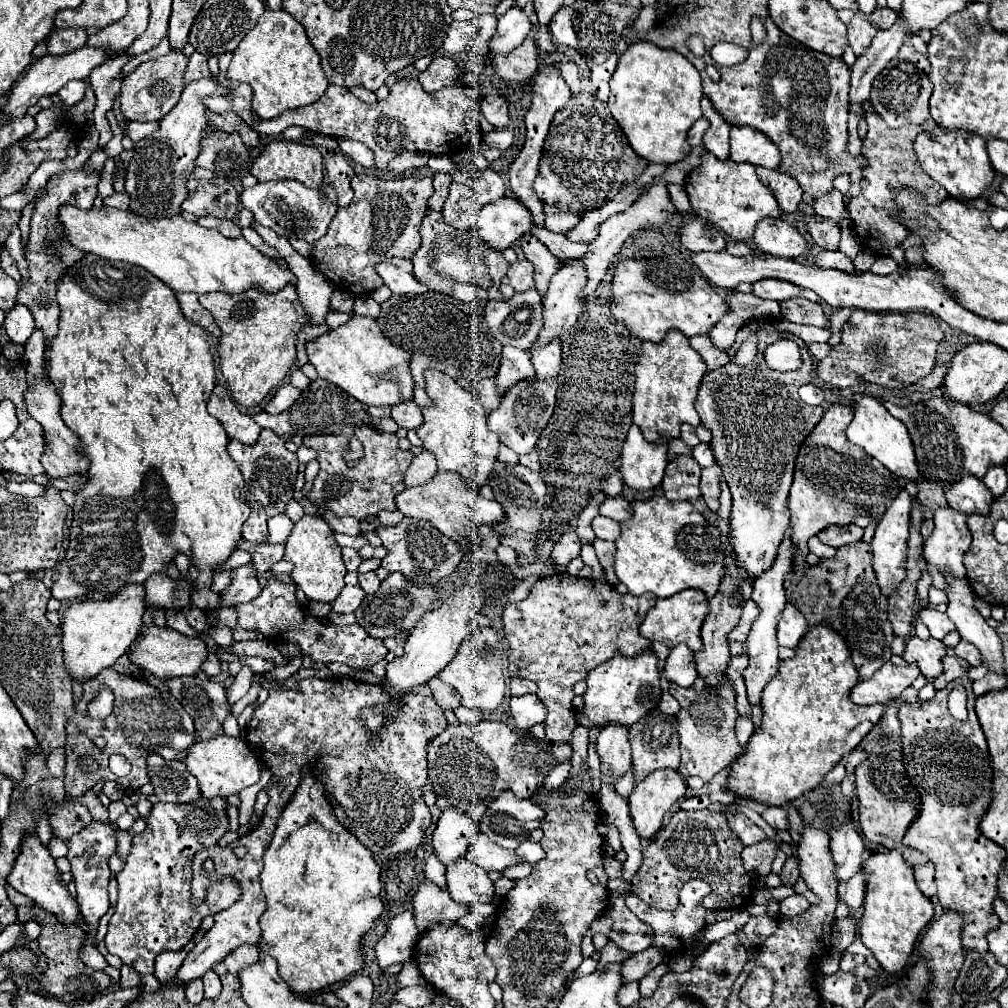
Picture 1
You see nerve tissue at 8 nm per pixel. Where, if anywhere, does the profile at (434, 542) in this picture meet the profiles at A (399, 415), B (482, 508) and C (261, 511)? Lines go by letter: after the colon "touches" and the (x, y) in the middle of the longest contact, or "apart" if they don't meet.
A: apart
B: touches (437, 529)
C: apart

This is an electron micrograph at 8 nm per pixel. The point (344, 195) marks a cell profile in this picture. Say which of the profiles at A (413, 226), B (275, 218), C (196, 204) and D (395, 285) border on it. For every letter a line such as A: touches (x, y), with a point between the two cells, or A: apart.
A: touches (352, 193)
B: touches (334, 194)
C: apart
D: apart

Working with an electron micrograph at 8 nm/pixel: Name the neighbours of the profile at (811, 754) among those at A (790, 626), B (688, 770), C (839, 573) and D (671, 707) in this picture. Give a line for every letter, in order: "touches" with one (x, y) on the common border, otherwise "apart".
A: touches (801, 638)
B: touches (735, 758)
C: touches (844, 644)
D: apart

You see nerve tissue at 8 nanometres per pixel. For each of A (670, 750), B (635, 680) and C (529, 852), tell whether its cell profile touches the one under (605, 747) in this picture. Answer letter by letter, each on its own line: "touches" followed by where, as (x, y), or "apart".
A: touches (630, 748)
B: touches (615, 725)
C: apart

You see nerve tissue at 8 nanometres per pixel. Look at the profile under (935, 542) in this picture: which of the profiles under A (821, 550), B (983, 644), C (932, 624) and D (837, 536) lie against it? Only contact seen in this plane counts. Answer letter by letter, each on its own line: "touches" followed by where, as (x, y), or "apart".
A: apart
B: touches (951, 576)
C: apart
D: apart

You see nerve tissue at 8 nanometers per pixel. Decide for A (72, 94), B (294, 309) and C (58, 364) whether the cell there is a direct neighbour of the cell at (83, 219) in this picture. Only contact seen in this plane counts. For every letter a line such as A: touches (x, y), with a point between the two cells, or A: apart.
A: apart
B: touches (247, 290)
C: touches (135, 265)

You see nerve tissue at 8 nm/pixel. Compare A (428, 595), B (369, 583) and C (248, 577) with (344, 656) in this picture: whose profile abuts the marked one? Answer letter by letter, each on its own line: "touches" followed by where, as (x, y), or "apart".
A: touches (368, 634)
B: apart
C: touches (249, 601)

